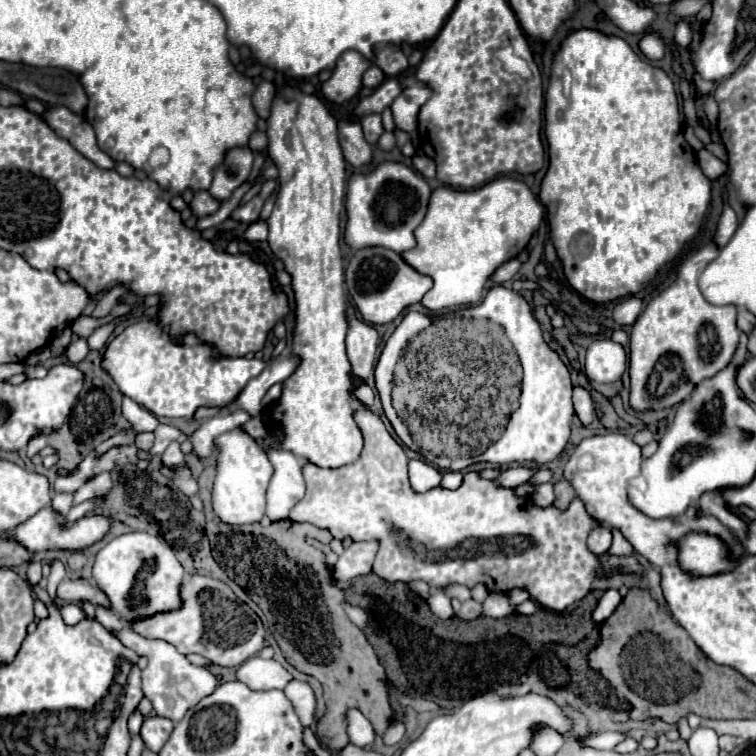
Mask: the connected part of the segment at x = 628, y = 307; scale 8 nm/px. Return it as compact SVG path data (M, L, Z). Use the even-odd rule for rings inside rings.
M630 296L630 298L624 298L622 302L616 304L616 308L614 308L614 320L620 326L632 326L636 322L636 318L640 316L640 312L642 312L640 298Z

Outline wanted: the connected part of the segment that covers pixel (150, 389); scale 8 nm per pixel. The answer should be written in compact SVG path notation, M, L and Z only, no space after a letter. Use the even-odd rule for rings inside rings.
M136 320L106 346L106 352L102 356L102 368L112 376L112 380L118 384L124 396L132 398L156 416L170 418L192 418L198 406L224 406L232 402L238 396L238 392L246 386L246 382L258 376L266 365L267 362L263 359L246 356L230 358L218 354L212 344L202 342L194 332L184 332L180 340L172 340L172 336L168 336L168 332L160 328L158 320Z

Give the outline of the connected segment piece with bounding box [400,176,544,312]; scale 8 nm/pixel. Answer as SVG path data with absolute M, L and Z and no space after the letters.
M500 176L474 190L454 190L440 186L432 190L428 212L416 228L416 246L402 252L402 260L416 272L432 276L434 286L424 294L422 304L440 312L454 306L472 306L482 300L488 278L500 264L518 256L534 230L538 230L544 206L530 188L516 178Z

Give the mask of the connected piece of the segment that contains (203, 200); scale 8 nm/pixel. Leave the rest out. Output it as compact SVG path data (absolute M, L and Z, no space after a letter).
M206 190L204 192L196 192L192 202L190 202L190 210L192 210L192 216L194 218L204 218L204 216L210 216L214 214L218 208L222 206L220 200L212 198Z

